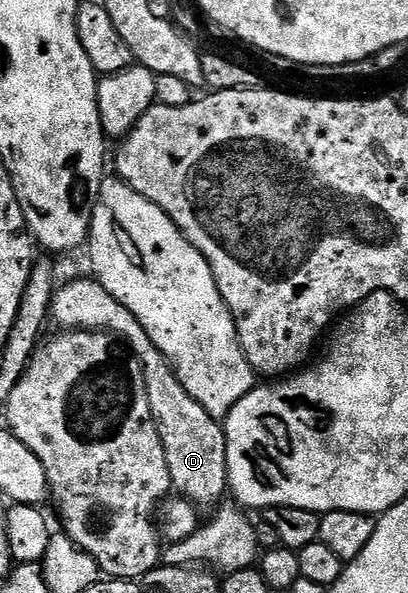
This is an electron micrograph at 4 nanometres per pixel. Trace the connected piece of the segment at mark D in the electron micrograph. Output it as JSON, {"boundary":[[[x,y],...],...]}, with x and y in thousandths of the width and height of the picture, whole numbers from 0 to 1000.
{"boundary":[[[189,469],[150,486],[130,497],[127,548],[150,550],[140,553],[159,560],[223,556],[306,570],[355,636],[360,681],[370,681],[370,695],[390,722],[390,742],[400,742],[422,825],[485,857],[529,855],[554,838],[561,816],[549,717],[520,705],[507,688],[498,688],[498,681],[488,681],[458,654],[449,654],[409,600],[400,600],[400,594],[380,583],[380,573],[360,567],[350,546],[341,546],[341,540],[331,540],[331,533],[321,533],[321,526],[311,526],[311,519],[301,519],[301,513],[292,513],[292,506],[282,506],[282,499],[272,499],[272,492],[262,492],[262,486],[252,486],[235,469]]]}

